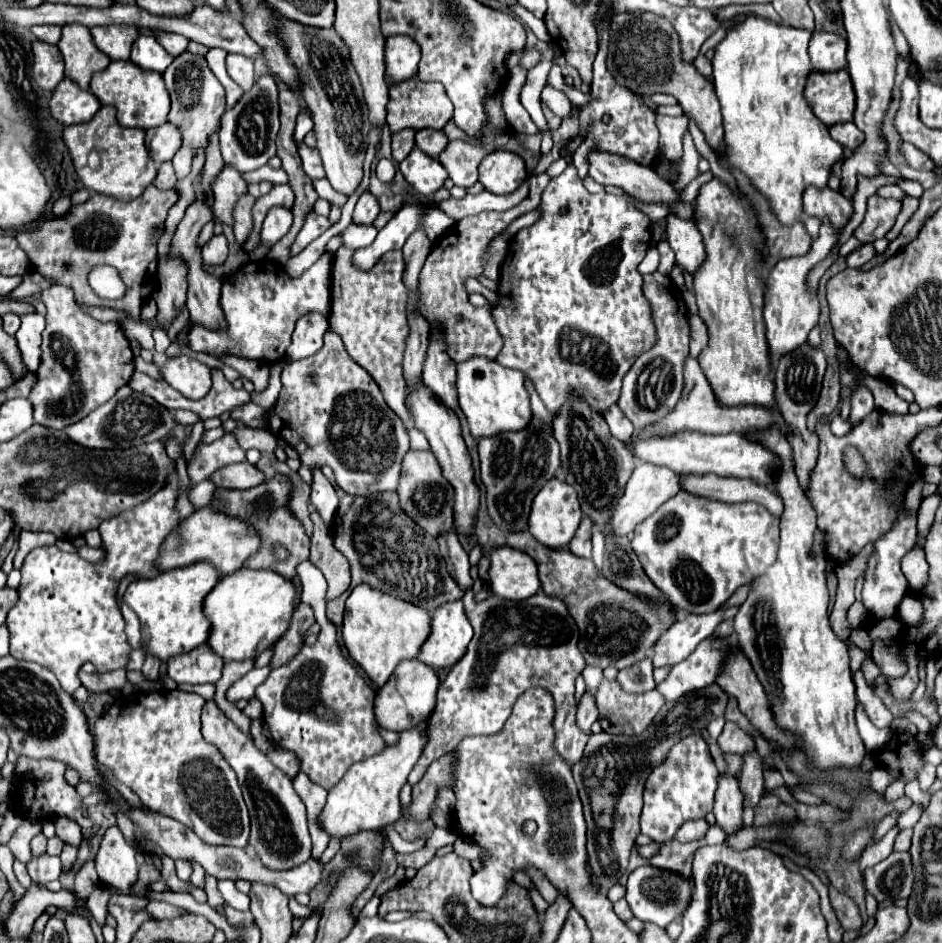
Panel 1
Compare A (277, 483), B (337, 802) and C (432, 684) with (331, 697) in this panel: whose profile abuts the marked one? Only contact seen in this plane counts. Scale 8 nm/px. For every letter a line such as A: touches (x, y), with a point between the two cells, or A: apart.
A: touches (300, 564)
B: touches (353, 764)
C: touches (373, 709)

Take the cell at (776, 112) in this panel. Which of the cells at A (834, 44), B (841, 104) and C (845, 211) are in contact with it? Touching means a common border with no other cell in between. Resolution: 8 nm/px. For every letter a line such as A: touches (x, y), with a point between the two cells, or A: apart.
A: touches (809, 53)
B: touches (810, 104)
C: touches (805, 189)

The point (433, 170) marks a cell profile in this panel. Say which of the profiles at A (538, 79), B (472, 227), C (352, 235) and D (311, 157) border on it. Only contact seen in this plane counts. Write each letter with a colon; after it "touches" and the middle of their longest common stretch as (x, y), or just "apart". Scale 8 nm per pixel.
A: apart
B: apart
C: apart
D: apart

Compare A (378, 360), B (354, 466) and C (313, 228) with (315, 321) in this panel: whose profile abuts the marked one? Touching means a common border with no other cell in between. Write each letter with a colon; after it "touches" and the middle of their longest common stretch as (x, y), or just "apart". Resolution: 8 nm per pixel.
A: touches (328, 322)
B: touches (312, 354)
C: apart

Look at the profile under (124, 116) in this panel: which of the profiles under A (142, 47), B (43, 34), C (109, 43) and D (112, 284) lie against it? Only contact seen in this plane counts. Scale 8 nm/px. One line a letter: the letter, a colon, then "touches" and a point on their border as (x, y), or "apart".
A: touches (144, 68)
B: apart
C: touches (120, 60)
D: apart

